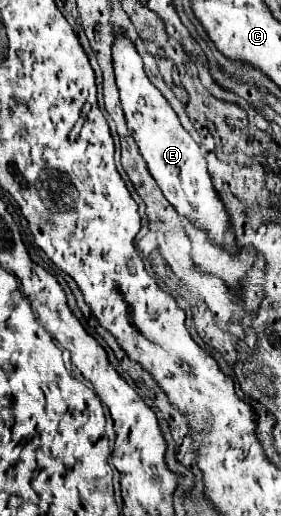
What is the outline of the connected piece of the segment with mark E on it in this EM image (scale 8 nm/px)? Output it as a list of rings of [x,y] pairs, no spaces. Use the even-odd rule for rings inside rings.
[[[122,29],[114,31],[114,45],[112,45],[112,59],[116,71],[116,85],[120,91],[120,103],[124,109],[126,125],[130,135],[134,137],[142,159],[148,165],[150,175],[162,189],[168,203],[184,217],[194,221],[200,229],[208,231],[208,237],[216,245],[224,245],[230,251],[236,251],[234,233],[230,229],[228,215],[224,205],[218,201],[218,195],[212,187],[212,179],[206,171],[204,155],[198,143],[190,137],[190,133],[182,127],[178,115],[168,105],[164,95],[150,83],[140,53],[136,51],[134,43],[126,37]]]

